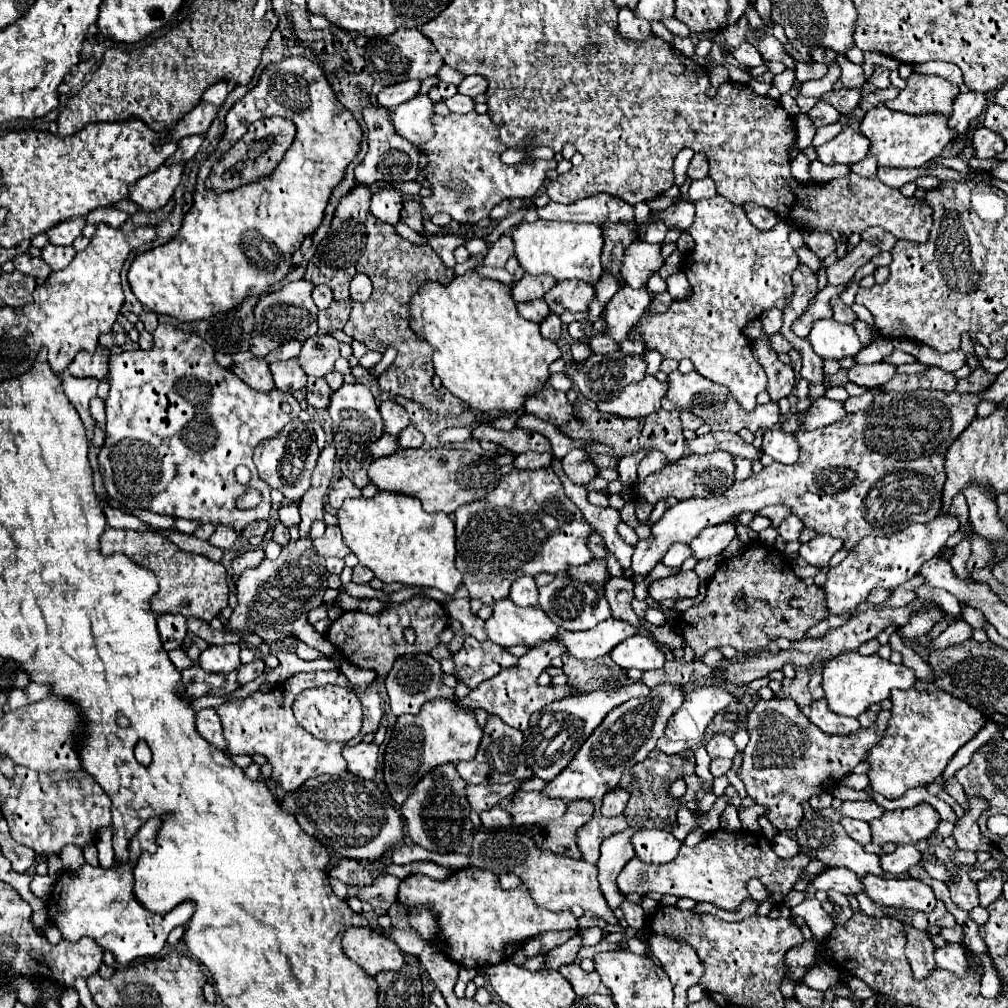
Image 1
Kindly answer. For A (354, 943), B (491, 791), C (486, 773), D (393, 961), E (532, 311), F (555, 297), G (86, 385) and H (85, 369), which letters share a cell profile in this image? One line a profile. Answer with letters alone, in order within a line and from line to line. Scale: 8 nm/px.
A D
B
C
E
F
G
H

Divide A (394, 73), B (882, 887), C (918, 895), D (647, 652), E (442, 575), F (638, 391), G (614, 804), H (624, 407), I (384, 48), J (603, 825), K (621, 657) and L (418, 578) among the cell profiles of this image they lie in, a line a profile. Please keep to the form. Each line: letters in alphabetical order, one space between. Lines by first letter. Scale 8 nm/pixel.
A I
B C
D K
E L
F H
G
J

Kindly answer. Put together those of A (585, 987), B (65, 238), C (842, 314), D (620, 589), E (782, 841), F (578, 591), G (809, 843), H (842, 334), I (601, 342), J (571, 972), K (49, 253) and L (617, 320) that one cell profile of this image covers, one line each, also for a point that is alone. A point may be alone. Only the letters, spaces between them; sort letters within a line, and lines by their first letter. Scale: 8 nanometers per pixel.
A J
B
C
D
E
F
G
H
I
K
L

